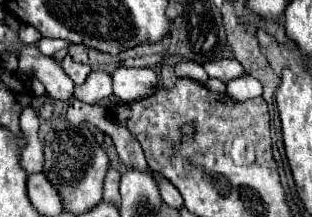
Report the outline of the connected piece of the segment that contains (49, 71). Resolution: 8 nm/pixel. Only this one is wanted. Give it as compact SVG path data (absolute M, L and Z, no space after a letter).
M35 44L23 46L17 58L19 58L19 72L33 74L45 86L47 94L63 102L67 102L73 96L71 88L75 84L71 82L71 78L51 56L43 56Z

